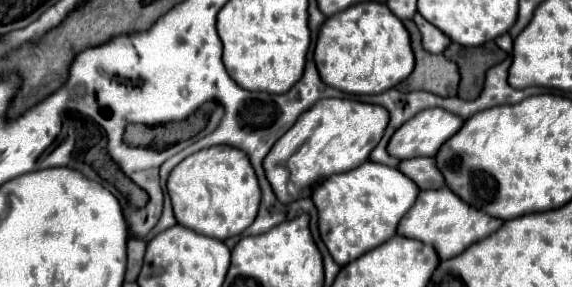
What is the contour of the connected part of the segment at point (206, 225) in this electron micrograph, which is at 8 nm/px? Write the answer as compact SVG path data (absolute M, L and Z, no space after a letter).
M217 145L183 159L169 175L167 191L179 225L219 241L241 235L257 217L261 189L255 171L241 149Z

